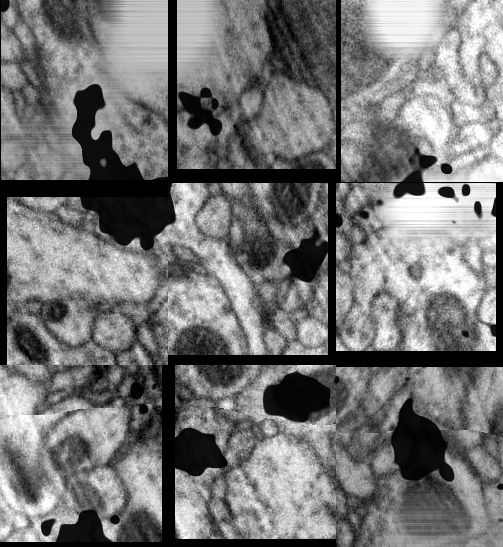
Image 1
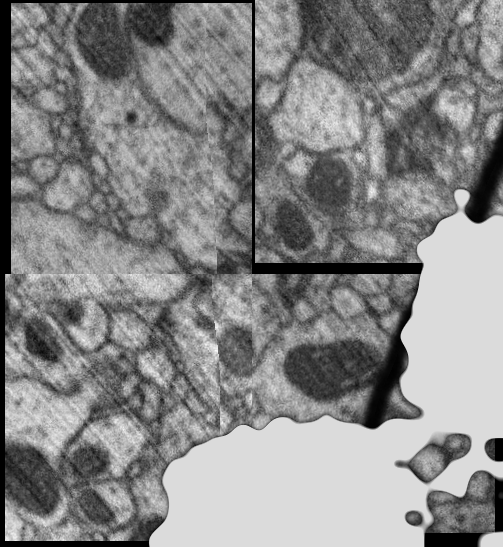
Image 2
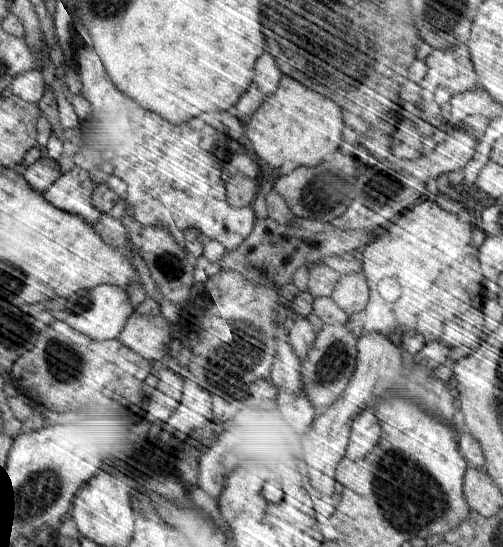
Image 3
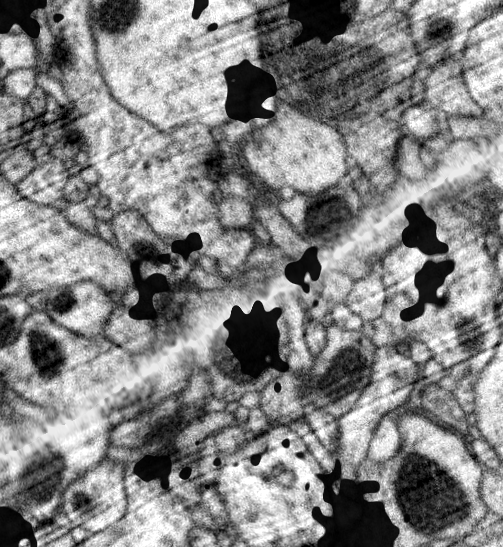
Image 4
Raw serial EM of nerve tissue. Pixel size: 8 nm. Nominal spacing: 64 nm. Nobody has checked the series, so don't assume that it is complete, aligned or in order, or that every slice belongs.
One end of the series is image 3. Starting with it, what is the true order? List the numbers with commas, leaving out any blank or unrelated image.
3, 4, 1, 2

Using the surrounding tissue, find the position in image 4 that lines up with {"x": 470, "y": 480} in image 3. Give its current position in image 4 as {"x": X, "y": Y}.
{"x": 488, "y": 481}

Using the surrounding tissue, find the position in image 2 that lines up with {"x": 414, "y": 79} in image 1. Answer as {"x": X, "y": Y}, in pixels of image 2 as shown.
{"x": 437, "y": 71}

